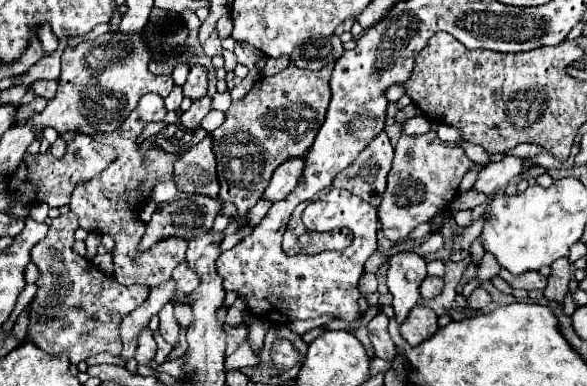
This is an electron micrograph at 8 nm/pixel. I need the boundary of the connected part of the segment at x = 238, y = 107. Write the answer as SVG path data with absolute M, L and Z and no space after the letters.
M291 62L283 72L259 78L249 94L243 100L233 102L225 112L223 126L211 132L221 184L219 198L237 206L237 214L243 220L239 232L247 226L249 210L265 194L273 170L285 158L303 156L311 148L329 106L329 78L333 68L334 62L321 70L299 68Z

